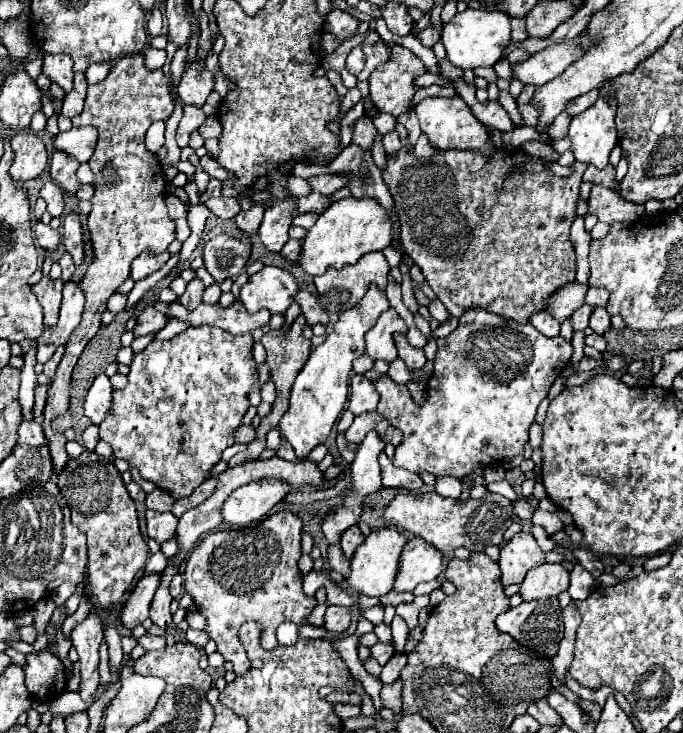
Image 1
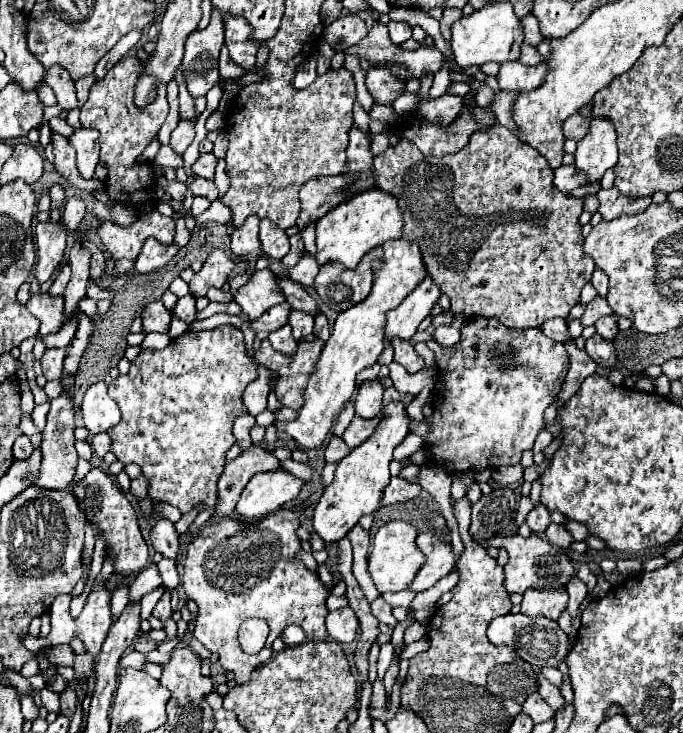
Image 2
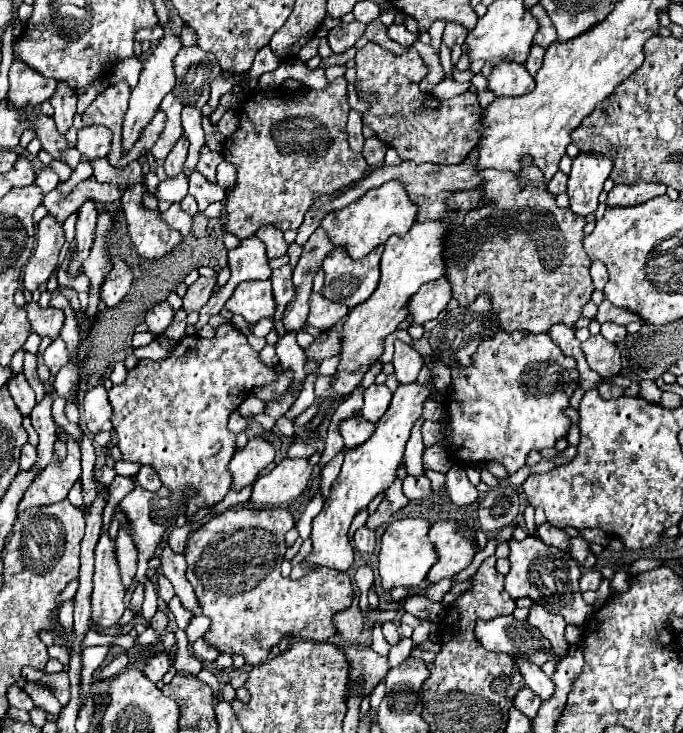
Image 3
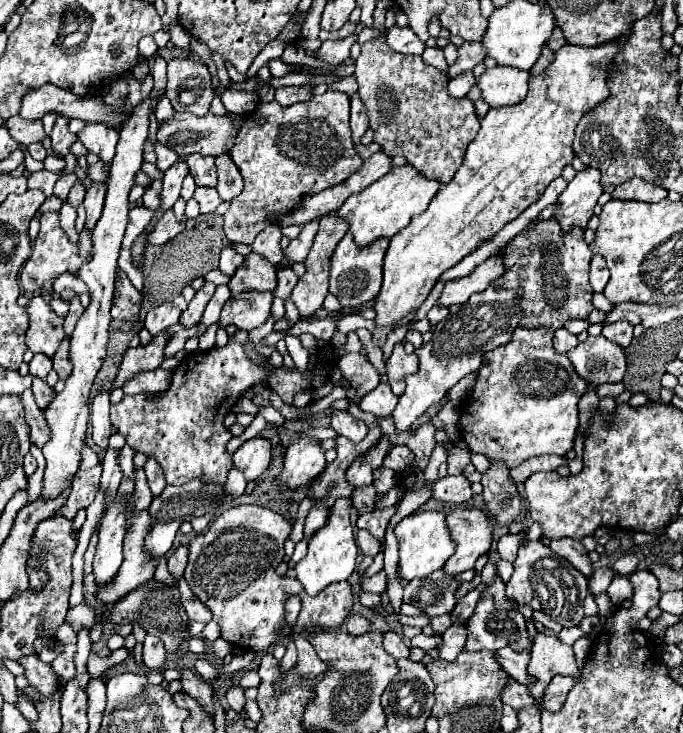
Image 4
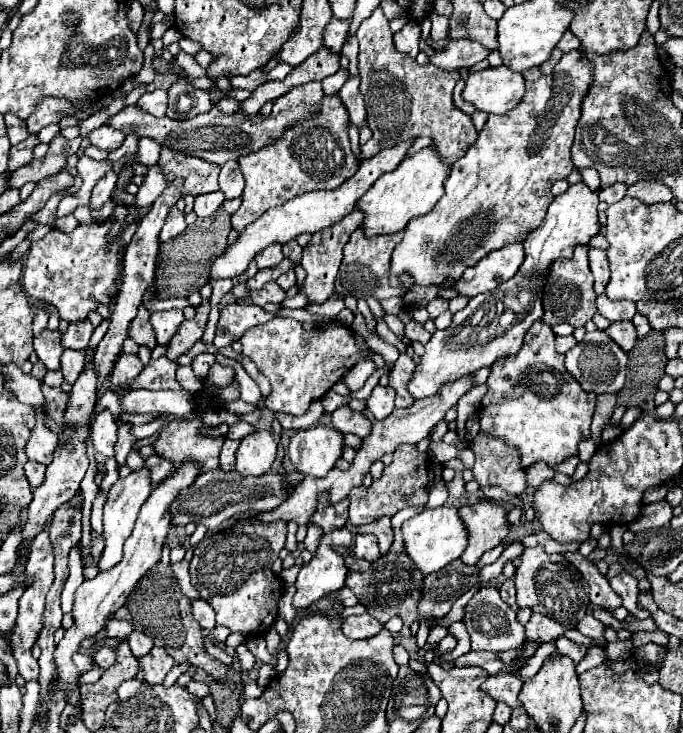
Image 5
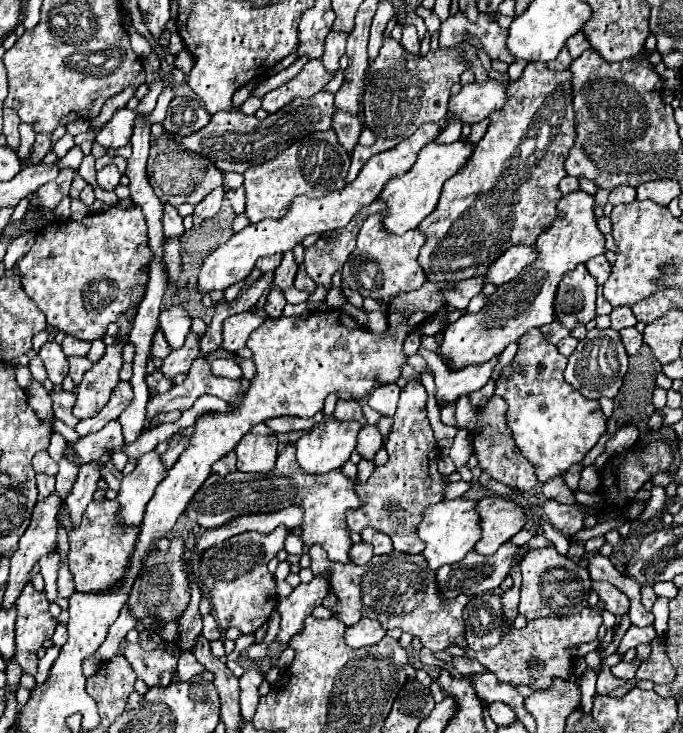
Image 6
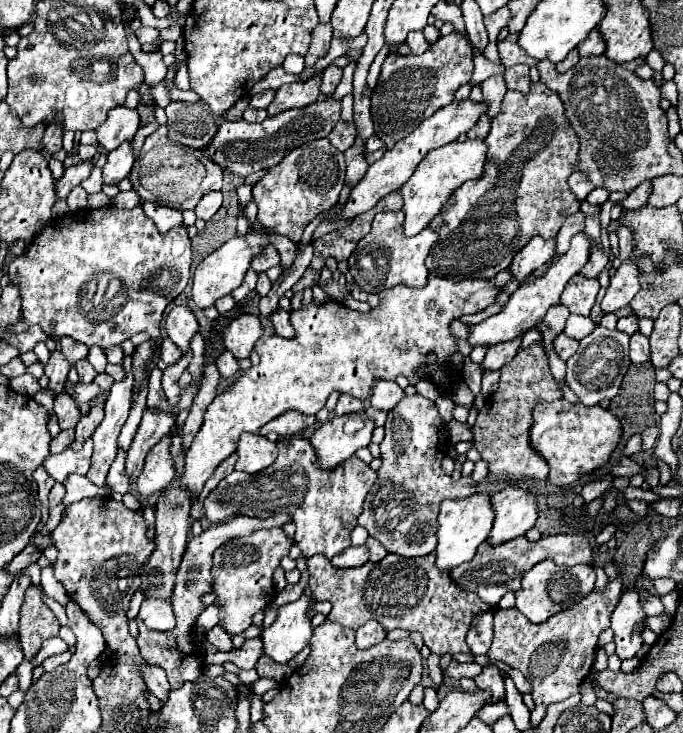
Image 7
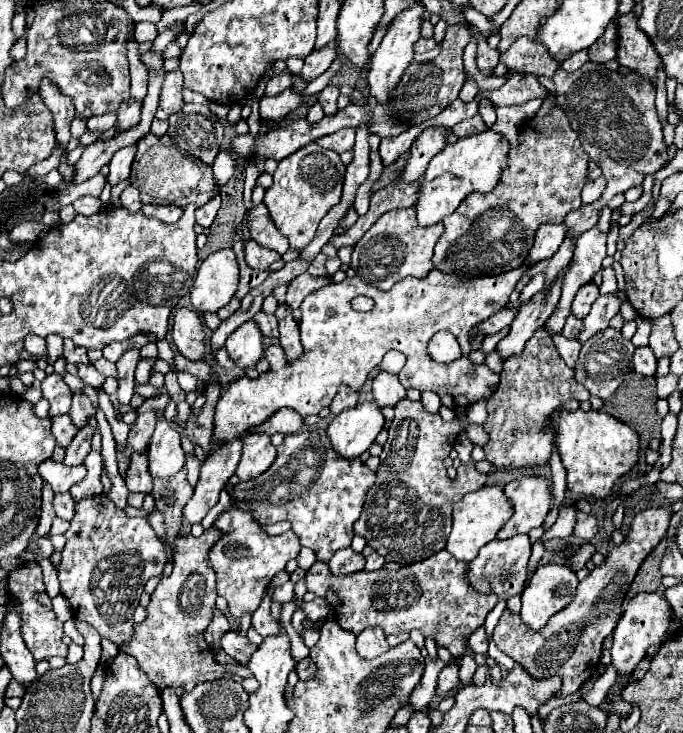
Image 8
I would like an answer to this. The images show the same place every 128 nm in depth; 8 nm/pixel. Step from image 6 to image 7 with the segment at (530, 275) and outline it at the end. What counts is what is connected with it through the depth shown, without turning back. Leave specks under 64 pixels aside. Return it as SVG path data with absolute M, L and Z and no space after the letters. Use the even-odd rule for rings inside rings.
M584 232L576 234L576 236L572 238L572 242L570 242L568 252L556 254L556 260L548 266L548 270L546 270L542 276L530 278L528 282L522 282L520 288L516 288L516 290L510 294L508 302L502 306L502 310L500 310L498 314L486 318L486 320L480 322L480 324L466 324L466 326L468 326L468 338L466 338L468 344L470 344L472 348L476 348L476 346L492 348L492 346L496 346L496 344L500 344L500 342L510 342L510 340L518 338L520 334L524 334L526 330L538 326L538 324L544 320L546 312L548 312L552 306L560 304L560 294L562 294L566 282L568 282L574 274L578 274L578 272L582 270L582 266L588 262L588 258L590 258L590 248L592 248L592 240L590 240Z

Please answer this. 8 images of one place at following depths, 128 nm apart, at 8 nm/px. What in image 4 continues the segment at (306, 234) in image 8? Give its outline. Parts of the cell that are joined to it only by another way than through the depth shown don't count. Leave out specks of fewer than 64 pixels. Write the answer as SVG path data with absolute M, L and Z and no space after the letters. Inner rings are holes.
M326 90L322 96L314 95L307 102L292 106L280 106L276 100L258 102L258 108L248 116L236 136L236 144L230 148L230 158L234 160L244 178L242 194L230 202L230 208L224 214L224 232L230 242L252 244L254 236L270 224L270 216L284 216L288 212L294 212L306 196L336 186L344 182L350 174L358 172L358 168L362 166L362 158L354 150L348 118L350 98L344 92L334 90Z

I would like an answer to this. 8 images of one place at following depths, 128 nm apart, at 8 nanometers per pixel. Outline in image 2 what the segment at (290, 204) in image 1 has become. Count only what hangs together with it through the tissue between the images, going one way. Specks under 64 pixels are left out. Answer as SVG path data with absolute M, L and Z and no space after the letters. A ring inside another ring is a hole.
M264 218L260 222L260 244L264 254L268 254L270 258L284 258L290 250L290 242L288 242L288 234L284 230L280 230L272 220Z

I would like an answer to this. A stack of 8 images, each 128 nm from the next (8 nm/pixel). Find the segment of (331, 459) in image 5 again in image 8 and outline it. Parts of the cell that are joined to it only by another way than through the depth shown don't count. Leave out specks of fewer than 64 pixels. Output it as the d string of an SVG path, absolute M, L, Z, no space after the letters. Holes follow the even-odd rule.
M362 402L340 412L328 426L332 450L342 458L358 458L366 452L384 426L384 416L374 402Z

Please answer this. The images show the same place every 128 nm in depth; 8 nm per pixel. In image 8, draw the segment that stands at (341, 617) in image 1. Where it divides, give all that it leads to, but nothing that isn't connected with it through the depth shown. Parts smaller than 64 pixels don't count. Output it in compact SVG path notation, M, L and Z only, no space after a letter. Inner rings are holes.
M372 626L356 636L356 650L362 658L376 658L384 654L388 648L390 646L386 642L386 634L382 632L382 628Z

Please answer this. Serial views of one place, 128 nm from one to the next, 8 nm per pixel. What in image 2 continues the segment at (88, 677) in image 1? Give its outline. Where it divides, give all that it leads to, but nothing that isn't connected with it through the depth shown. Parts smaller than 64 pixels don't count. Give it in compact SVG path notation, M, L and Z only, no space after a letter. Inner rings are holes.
M102 584L102 586L96 586L88 600L86 600L86 606L82 610L82 614L78 618L72 618L69 613L69 606L72 594L60 594L56 596L56 600L52 602L50 606L50 620L51 631L47 637L44 638L32 638L30 634L24 634L22 636L22 644L30 650L30 652L38 652L40 648L44 646L57 646L60 644L70 644L74 638L82 640L84 642L84 648L86 652L92 656L92 658L98 658L100 654L100 644L104 642L104 636L108 634L108 628L112 626L112 612L110 612L110 594L108 594L108 588Z

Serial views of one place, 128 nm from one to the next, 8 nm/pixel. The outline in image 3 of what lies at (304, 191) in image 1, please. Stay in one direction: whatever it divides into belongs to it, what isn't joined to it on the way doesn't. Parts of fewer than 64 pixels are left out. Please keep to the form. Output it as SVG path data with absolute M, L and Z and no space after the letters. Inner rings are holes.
M474 146L456 166L404 160L400 166L374 168L350 190L322 194L306 212L296 242L306 244L326 214L348 206L356 196L368 192L370 186L380 186L380 180L398 180L418 208L416 222L446 222L450 226L450 232L444 238L444 266L452 296L460 306L472 304L482 294L490 296L492 314L504 332L528 330L538 334L546 332L556 322L574 328L582 306L594 292L590 278L592 262L582 248L584 216L556 204L556 198L546 188L544 174L532 162L532 156L524 156L520 160L520 174L514 174L510 170L494 168L478 170L478 152L480 146ZM476 188L484 194L484 202L480 208L476 206L466 212L464 224L454 224L460 212L448 208L448 200L456 192Z

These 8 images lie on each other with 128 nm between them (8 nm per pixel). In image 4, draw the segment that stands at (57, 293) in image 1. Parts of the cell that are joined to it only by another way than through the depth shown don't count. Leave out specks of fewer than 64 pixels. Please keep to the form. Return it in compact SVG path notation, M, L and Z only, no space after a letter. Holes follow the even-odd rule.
M40 294L30 298L26 310L30 316L30 326L26 330L26 346L34 354L44 352L52 358L56 348L60 346L60 340L64 338L64 318L58 316Z

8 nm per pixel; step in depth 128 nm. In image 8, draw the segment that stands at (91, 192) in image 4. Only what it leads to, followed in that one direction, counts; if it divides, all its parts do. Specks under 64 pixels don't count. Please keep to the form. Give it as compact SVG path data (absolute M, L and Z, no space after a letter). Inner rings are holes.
M148 50L146 53L144 53L141 56L142 62L152 71L154 72L163 72L164 69L164 60L163 58L158 55L157 53L154 53L150 50ZM136 144L120 148L112 156L112 160L110 160L110 174L108 174L108 184L110 186L114 186L120 180L126 180L130 176L130 166L132 166L134 156L136 156Z

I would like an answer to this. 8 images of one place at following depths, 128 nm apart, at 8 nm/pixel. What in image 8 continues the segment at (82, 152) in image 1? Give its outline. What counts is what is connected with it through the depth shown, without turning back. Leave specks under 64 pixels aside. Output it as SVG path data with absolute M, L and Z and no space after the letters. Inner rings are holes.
M126 100L124 104L120 104L120 108L118 108L118 132L130 130L138 124L140 108L142 108L142 104L136 100Z

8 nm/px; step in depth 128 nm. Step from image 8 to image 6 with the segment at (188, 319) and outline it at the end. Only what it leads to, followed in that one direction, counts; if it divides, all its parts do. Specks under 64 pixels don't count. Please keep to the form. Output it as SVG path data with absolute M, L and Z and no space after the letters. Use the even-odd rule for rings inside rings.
M172 306L164 312L160 312L160 330L166 336L166 342L170 344L170 348L180 348L184 344L186 334L190 332L190 316L184 308L180 306Z

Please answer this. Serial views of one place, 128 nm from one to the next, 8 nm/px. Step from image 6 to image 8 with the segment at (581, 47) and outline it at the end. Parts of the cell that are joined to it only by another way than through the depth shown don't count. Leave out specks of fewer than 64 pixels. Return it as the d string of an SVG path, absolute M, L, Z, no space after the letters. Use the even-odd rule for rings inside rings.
M610 22L604 34L588 48L588 56L592 62L608 62L616 58L616 22Z

